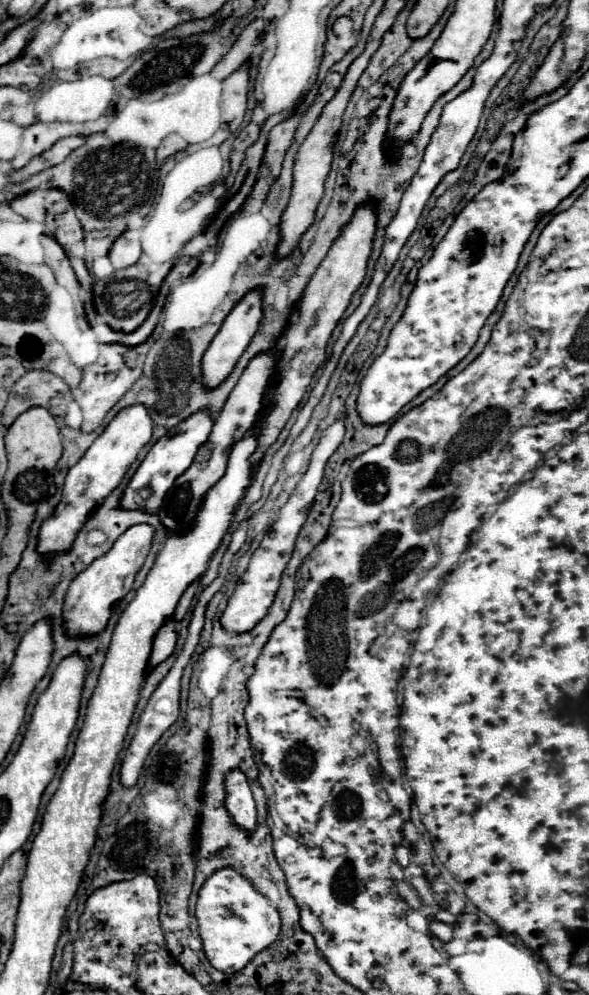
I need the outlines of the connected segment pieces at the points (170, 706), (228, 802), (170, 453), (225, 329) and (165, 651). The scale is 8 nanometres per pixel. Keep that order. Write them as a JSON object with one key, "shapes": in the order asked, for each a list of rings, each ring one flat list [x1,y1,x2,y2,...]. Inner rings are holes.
{"shapes":[[[245,519,245,521,235,529,235,533,233,533,231,545,229,545,229,549,225,551,223,561,221,561,221,567,219,567,219,577,217,577,209,587,205,587,203,593,199,595,199,601,197,601,197,605,195,605,195,609,193,609,193,617,191,617,191,623,189,623,189,635,187,635,187,641,185,641,185,645,183,645,183,651,179,653,179,657,177,657,177,661,173,663,173,667,171,667,171,671,167,673,167,677,165,677,165,679,159,683,159,687,155,689,155,693,151,695,151,699,149,699,145,711,143,711,141,717,139,717,137,731,135,731,135,735,133,735,133,739,131,739,131,745,129,745,127,753,125,753,125,759,123,759,123,763,121,763,121,771,119,771,119,779,121,779,121,785,123,785,123,787,133,787,133,785,137,785,137,777,141,775,141,769,143,769,145,757,149,755,151,747,159,741,159,737,161,737,161,735,163,735,163,733,165,733,165,731,167,731,167,729,177,721,177,717,179,717,179,685,181,685,183,669,187,667,187,663,189,663,189,659,191,659,191,653,195,651,195,647,197,647,197,643,199,643,199,635,201,635,201,631,203,631,205,607,207,607,207,603,213,599,213,595,219,591,219,587,223,585,233,555,235,555,235,553,243,547,243,543,245,543,245,535,247,535,247,519]],[[231,769,225,777,225,807,233,823,257,823,255,801,241,769]],[[195,413,193,417,185,419,181,425,177,425,175,429,171,429,163,439,159,439,149,455,145,457,145,461,141,463,141,467,137,469,137,473,133,475,131,483,127,485,123,497,121,497,121,507,123,509,141,509,147,513,157,513,165,493,169,491,169,487,175,483,175,479,193,463,197,449,207,441,209,433,211,433,213,421,209,417,209,413]],[[253,291,253,293,247,293,235,307,233,311,227,315,227,319,223,321,219,333,213,337,209,349,205,351,203,355,203,361,201,361,201,371,203,371,203,389,211,391,215,387,219,387,233,371,237,359,243,355,243,351,247,349,251,337,255,335,257,327,259,327,259,321,261,321,261,291]],[[165,619,153,639,153,649,151,649,145,673,151,673,151,669,155,669,159,663,163,663,173,653,175,641,177,641,177,625,173,619]]]}

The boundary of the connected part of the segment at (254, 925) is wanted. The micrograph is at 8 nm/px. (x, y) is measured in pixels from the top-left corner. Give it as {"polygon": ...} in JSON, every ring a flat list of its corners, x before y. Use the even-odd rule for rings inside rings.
{"polygon":[[229,867,219,869,205,881,199,891,195,917,199,921,199,935,209,963,227,975,241,971,251,957,267,949,281,931,281,917,277,909,269,905,267,897,253,889,249,879]]}

